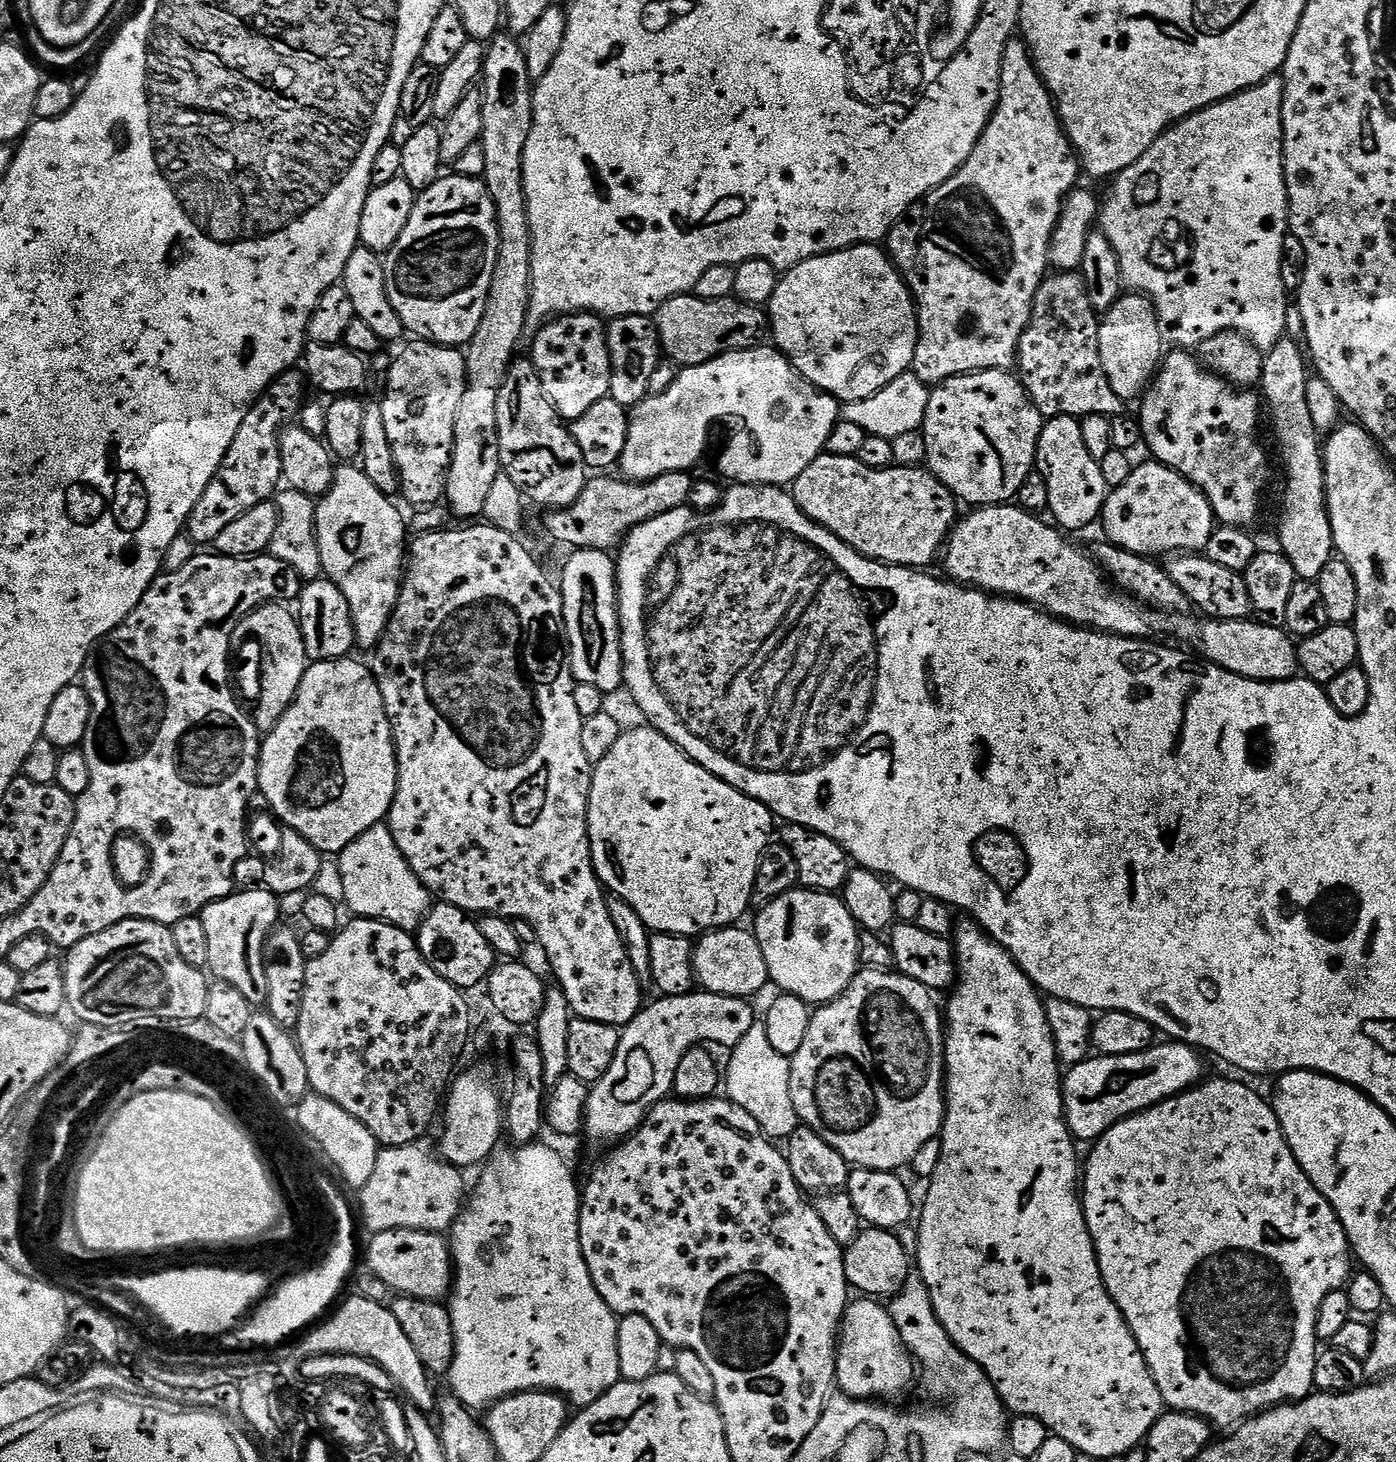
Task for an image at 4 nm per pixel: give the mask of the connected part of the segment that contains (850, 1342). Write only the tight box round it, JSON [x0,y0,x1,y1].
[836,1299,914,1402]

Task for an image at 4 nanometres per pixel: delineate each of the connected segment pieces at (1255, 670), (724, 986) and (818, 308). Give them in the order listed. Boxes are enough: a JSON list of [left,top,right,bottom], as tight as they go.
[[1200,618,1300,680],[692,926,769,998],[766,244,920,404]]

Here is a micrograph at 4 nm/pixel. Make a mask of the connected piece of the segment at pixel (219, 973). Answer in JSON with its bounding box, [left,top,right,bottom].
[202,886,282,1006]

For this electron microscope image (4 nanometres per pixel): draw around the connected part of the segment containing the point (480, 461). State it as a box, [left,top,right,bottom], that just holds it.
[446,34,534,518]

